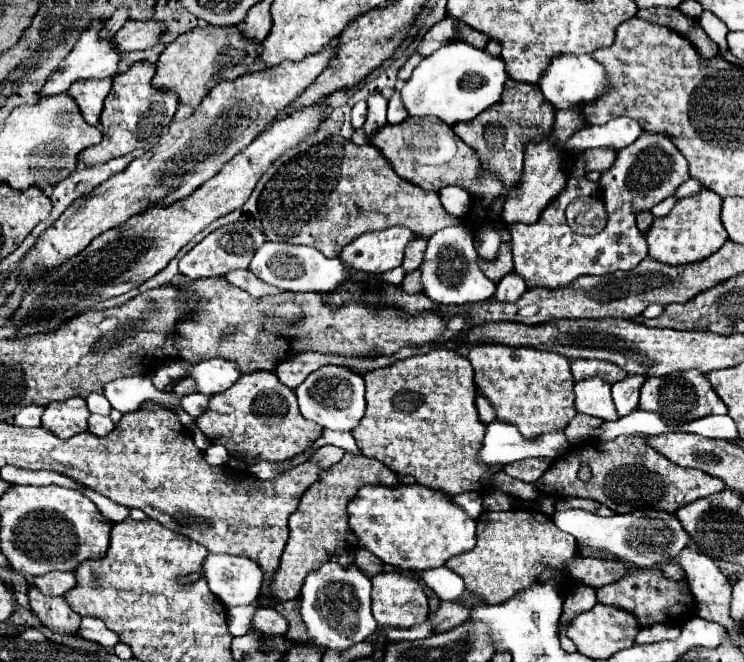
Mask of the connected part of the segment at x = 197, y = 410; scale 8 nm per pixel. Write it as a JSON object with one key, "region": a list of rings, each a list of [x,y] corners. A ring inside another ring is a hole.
{"region":[[[190,393],[190,395],[182,397],[182,409],[196,419],[204,411],[208,411],[208,397],[202,393]]]}

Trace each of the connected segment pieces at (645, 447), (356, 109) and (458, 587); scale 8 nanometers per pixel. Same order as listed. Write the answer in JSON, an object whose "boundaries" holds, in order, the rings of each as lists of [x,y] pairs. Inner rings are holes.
{"boundaries":[[[[620,435],[612,441],[592,439],[584,445],[572,445],[560,459],[556,459],[550,469],[534,483],[536,489],[552,497],[588,497],[616,513],[632,513],[644,509],[656,509],[674,513],[682,505],[688,505],[700,497],[724,491],[726,485],[718,477],[706,475],[698,469],[688,469],[672,463],[662,453],[650,447],[644,435]],[[582,465],[590,467],[590,479],[578,479]]],[[[358,101],[352,107],[352,127],[360,129],[364,125],[364,119],[366,119],[366,101]]],[[[438,567],[438,569],[428,569],[420,573],[424,583],[442,599],[442,601],[462,601],[466,585],[464,581],[450,571],[448,567]]]]}

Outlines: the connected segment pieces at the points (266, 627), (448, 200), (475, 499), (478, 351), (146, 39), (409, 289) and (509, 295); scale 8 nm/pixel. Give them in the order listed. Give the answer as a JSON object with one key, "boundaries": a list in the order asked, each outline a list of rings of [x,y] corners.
{"boundaries":[[[[258,607],[256,619],[254,619],[254,629],[262,631],[266,635],[286,635],[288,621],[280,613],[276,613],[268,607]]],[[[446,187],[442,189],[440,193],[440,201],[442,205],[446,207],[446,211],[454,217],[464,217],[468,211],[470,211],[470,205],[472,205],[472,197],[464,191],[464,189],[458,189],[458,187]]],[[[462,491],[458,495],[452,495],[452,503],[462,507],[472,519],[478,519],[478,515],[484,511],[482,509],[482,495],[478,491]]],[[[474,345],[468,353],[468,359],[474,367],[474,381],[478,391],[492,403],[492,407],[496,409],[496,419],[500,421],[508,421],[514,427],[518,427],[518,431],[522,433],[522,437],[526,439],[536,439],[544,433],[552,433],[552,431],[564,431],[566,425],[570,423],[570,419],[576,415],[574,409],[574,379],[570,373],[570,361],[560,357],[560,355],[552,355],[546,351],[536,351],[536,349],[528,349],[528,347],[506,347],[506,345]]],[[[126,21],[122,29],[114,35],[112,43],[120,51],[150,49],[158,43],[158,37],[164,33],[164,25],[156,21]]],[[[418,269],[416,273],[404,277],[402,289],[404,289],[406,293],[418,293],[418,291],[420,291],[420,269]]],[[[508,273],[498,285],[496,285],[496,293],[494,293],[494,299],[500,301],[500,303],[514,303],[518,301],[526,291],[526,283],[516,277],[514,273]]]]}

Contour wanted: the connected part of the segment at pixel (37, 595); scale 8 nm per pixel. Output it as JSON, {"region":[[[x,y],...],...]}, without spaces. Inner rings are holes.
{"region":[[[34,585],[28,589],[28,597],[30,607],[42,625],[58,633],[70,633],[70,635],[78,633],[80,615],[70,609],[64,597],[48,597]]]}

